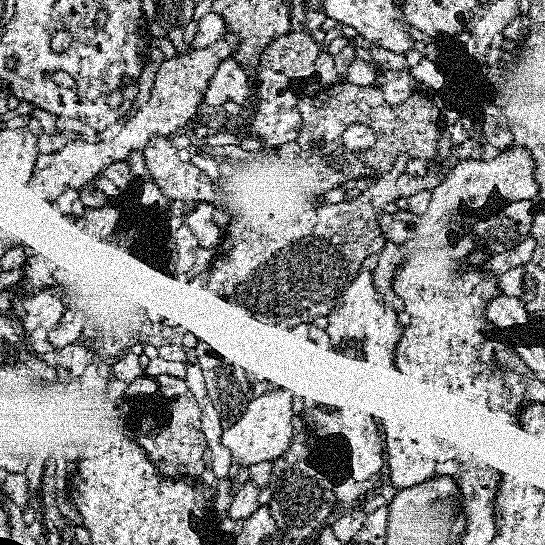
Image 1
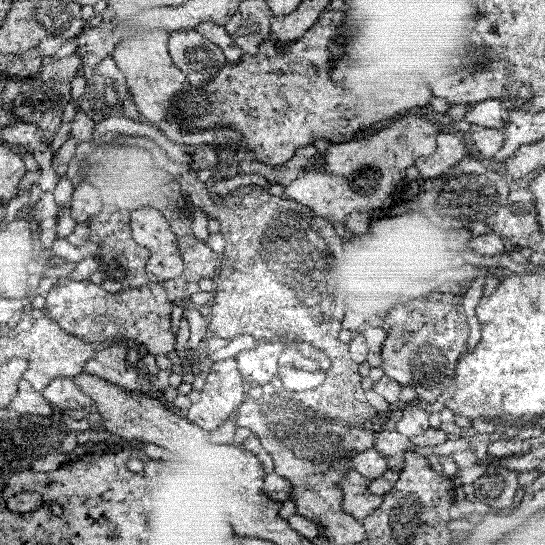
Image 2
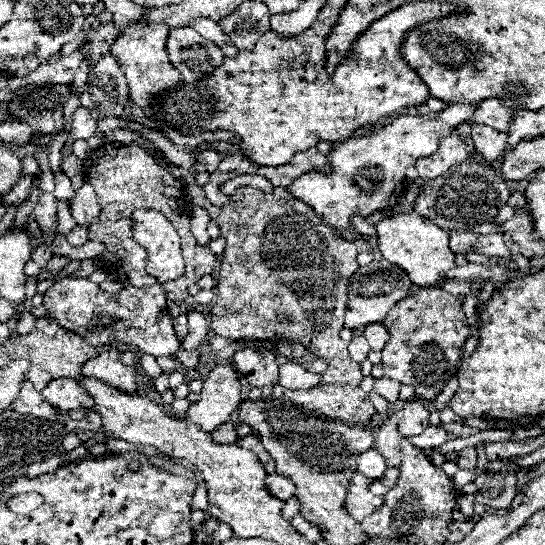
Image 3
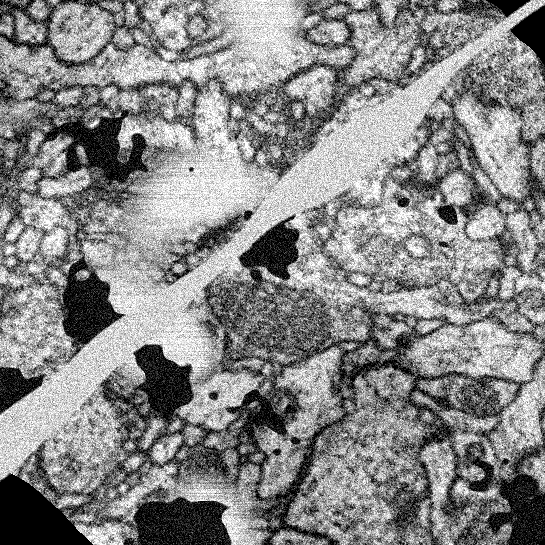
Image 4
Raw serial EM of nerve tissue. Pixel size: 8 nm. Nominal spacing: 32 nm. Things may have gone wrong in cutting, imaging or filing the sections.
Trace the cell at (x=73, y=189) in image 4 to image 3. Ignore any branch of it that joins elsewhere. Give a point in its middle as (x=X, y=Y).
(x=371, y=464)

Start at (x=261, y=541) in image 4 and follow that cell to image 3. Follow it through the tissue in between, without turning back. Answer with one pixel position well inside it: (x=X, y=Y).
(x=492, y=112)

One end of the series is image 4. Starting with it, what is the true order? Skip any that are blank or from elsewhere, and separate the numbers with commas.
4, 1, 2, 3

